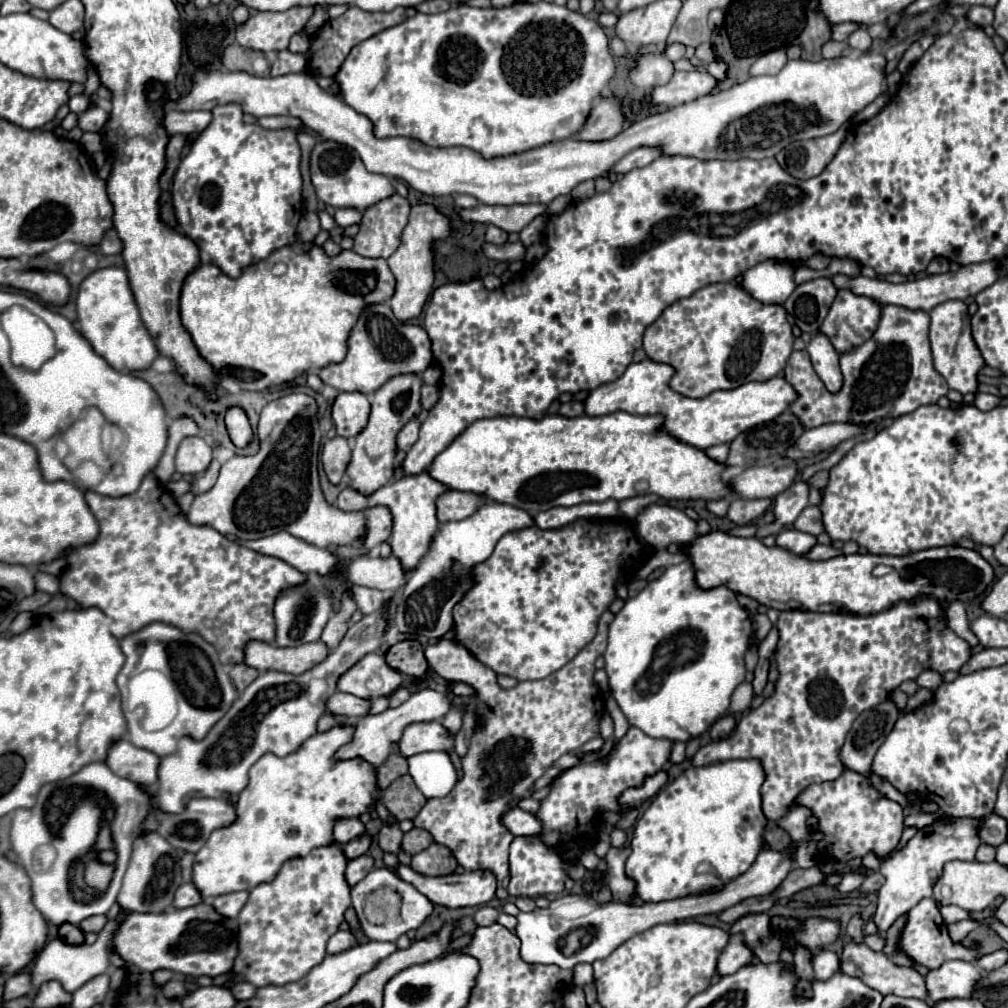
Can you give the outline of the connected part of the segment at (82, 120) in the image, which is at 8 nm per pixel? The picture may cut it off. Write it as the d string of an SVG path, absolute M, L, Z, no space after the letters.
M99 106L79 114L79 122L77 126L83 130L83 132L99 132L103 128L103 124L107 122L107 112Z

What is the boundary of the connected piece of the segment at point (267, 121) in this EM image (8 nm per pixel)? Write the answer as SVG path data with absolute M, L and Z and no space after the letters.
M291 116L259 118L257 122L259 122L259 126L263 126L263 128L293 128L293 130L299 130L299 128L301 128L301 122L299 122L297 118L291 118Z

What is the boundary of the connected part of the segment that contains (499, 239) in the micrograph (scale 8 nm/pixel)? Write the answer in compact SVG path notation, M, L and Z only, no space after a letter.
M487 226L485 240L491 242L491 244L505 244L507 242L507 232L503 232L501 228L495 228L495 226Z

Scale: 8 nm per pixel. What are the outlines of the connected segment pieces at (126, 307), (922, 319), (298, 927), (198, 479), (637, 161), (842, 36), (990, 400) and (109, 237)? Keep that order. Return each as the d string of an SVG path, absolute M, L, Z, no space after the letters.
M109 266L91 272L79 286L77 292L77 322L81 334L93 350L103 356L119 372L139 372L151 368L153 360L159 356L151 334L141 322L133 292L129 288L127 272L119 266Z
M891 304L881 310L875 334L855 350L841 354L841 372L841 390L829 392L815 374L807 352L801 350L791 354L783 370L783 378L797 394L789 412L803 428L815 428L831 422L865 426L885 418L899 418L921 406L937 404L937 400L949 392L947 382L933 368L929 348L929 314L907 312L907 308L895 308Z
M331 842L315 848L305 858L285 860L271 882L255 886L237 916L239 956L233 972L243 974L253 986L283 986L321 964L327 954L327 940L339 930L343 914L351 906L351 886L347 884L345 868L343 846Z
M213 458L211 464L209 464L209 468L203 470L203 472L199 472L195 476L195 480L191 482L191 490L195 494L201 494L201 492L207 492L209 488L213 488L213 484L215 484L215 480L219 476L219 470L221 470L221 464L219 464L219 460Z
M639 146L635 150L631 150L627 156L623 156L617 164L615 164L615 172L629 172L633 168L641 168L651 164L653 160L657 160L663 154L663 150L659 146Z
M837 24L837 26L833 28L833 36L831 36L831 40L845 42L845 40L849 38L849 34L851 34L851 32L855 32L857 28L859 28L857 24Z
M977 394L973 404L975 404L975 408L979 408L981 412L989 412L989 410L993 410L995 406L999 406L999 398L993 396L993 394Z
M113 228L105 232L105 236L103 236L101 244L99 244L99 250L103 254L119 254L121 252L121 240L119 240L119 236L117 236L117 232Z

